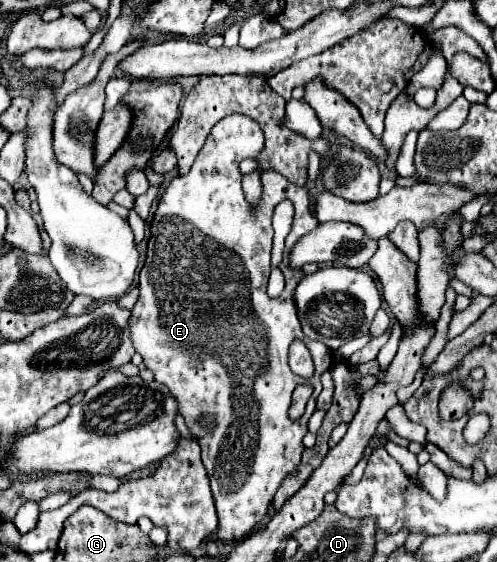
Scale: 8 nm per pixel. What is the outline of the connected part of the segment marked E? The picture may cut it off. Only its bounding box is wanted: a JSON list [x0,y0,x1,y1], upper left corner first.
[130,115,332,545]

